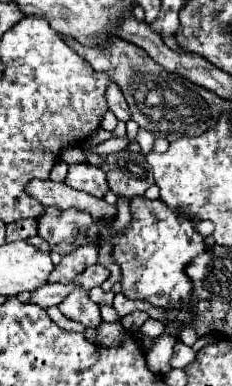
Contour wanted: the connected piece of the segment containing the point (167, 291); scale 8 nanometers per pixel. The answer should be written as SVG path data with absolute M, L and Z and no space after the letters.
M141 196L131 202L131 226L125 228L125 232L113 242L113 254L123 272L121 286L123 286L123 292L127 298L145 300L159 308L191 306L193 282L185 274L185 268L193 262L193 258L197 258L199 254L205 252L203 236L197 232L195 224L197 224L197 220L193 220L193 218L181 218L181 214L173 214L173 210L169 210L169 206L165 206L165 202L161 202L161 200L147 200Z

